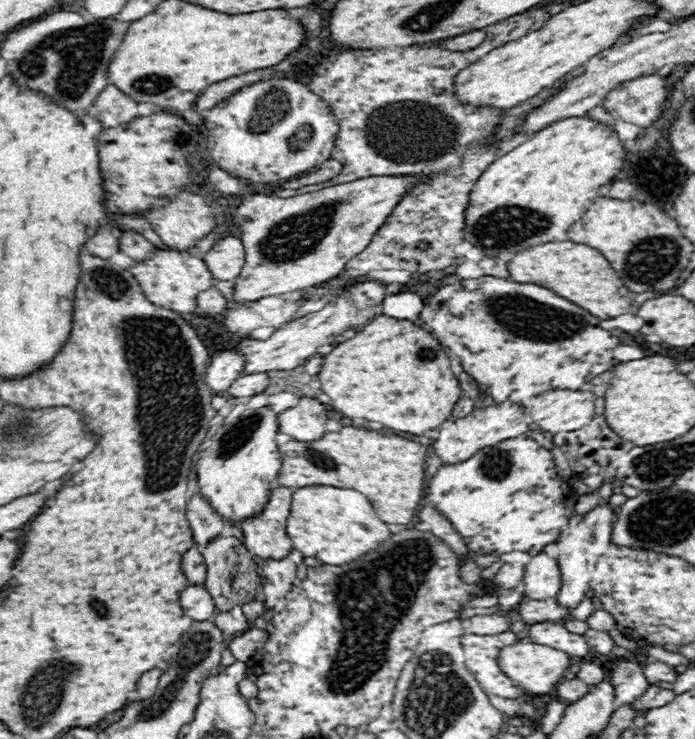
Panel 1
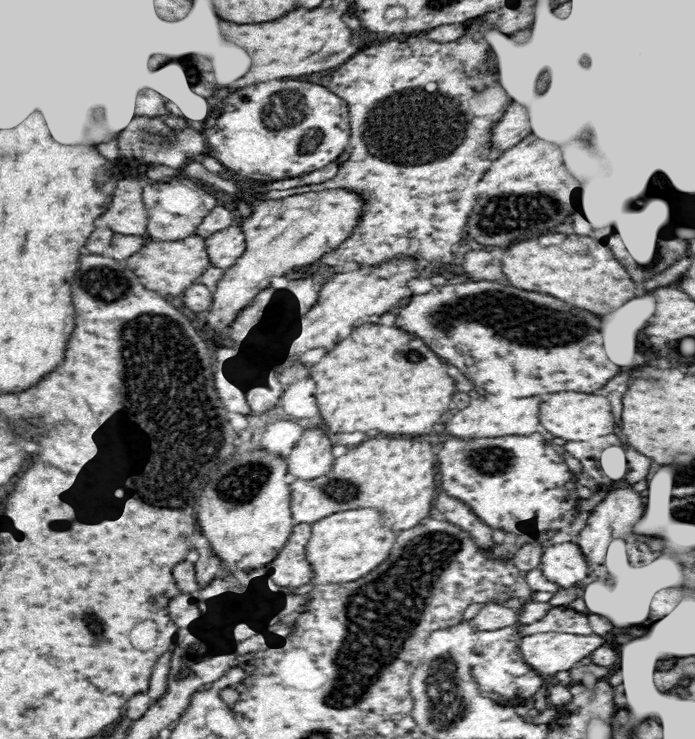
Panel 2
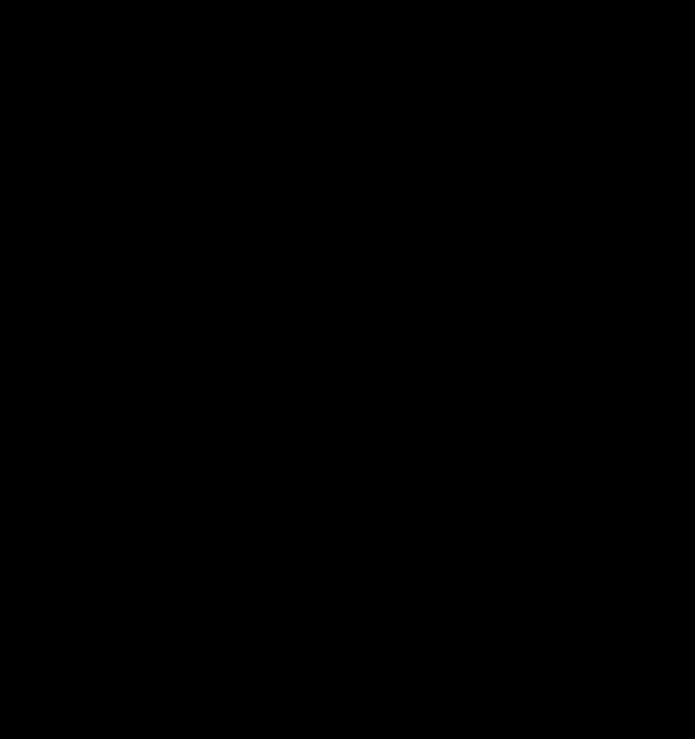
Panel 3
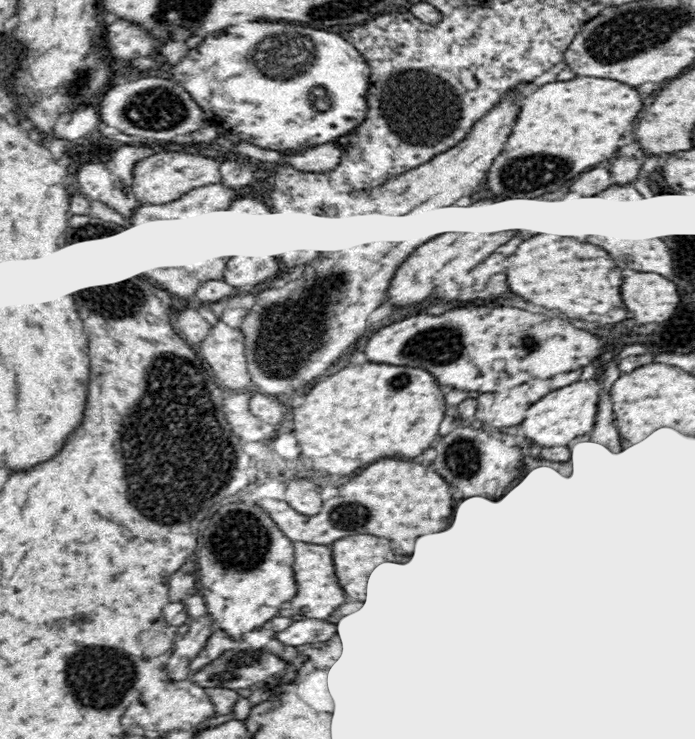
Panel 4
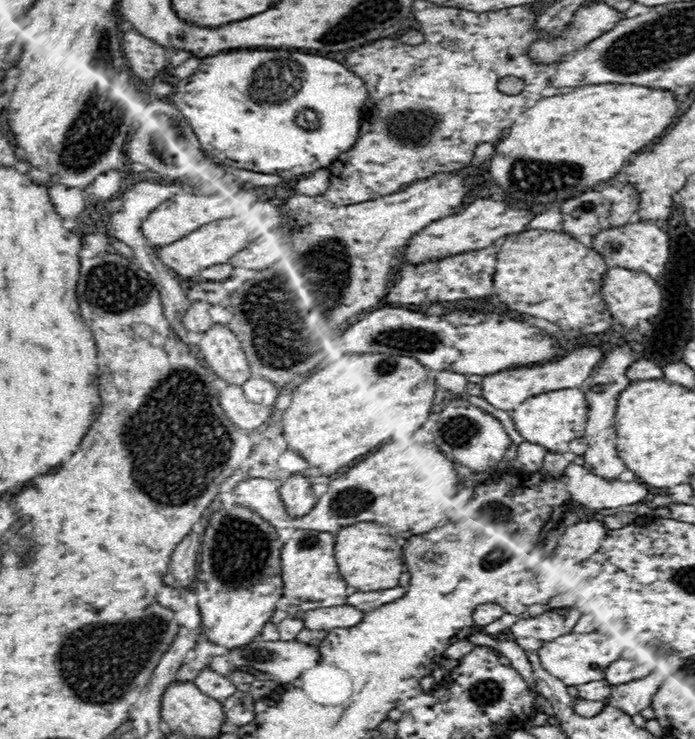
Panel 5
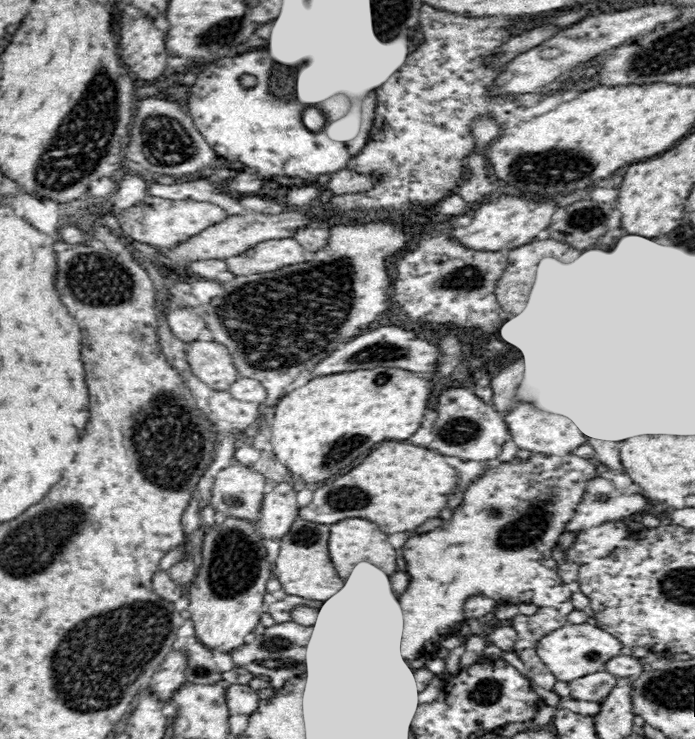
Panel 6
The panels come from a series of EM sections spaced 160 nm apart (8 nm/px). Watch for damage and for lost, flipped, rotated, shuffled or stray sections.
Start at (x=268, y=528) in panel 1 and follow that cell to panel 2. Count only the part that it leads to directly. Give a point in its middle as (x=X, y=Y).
(x=290, y=569)

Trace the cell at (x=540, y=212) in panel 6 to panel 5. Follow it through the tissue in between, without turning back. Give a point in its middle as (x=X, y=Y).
(x=485, y=221)

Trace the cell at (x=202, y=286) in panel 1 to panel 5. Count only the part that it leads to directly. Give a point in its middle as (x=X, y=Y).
(x=212, y=245)

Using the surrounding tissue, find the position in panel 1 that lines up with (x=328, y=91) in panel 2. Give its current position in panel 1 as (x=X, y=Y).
(x=318, y=88)

